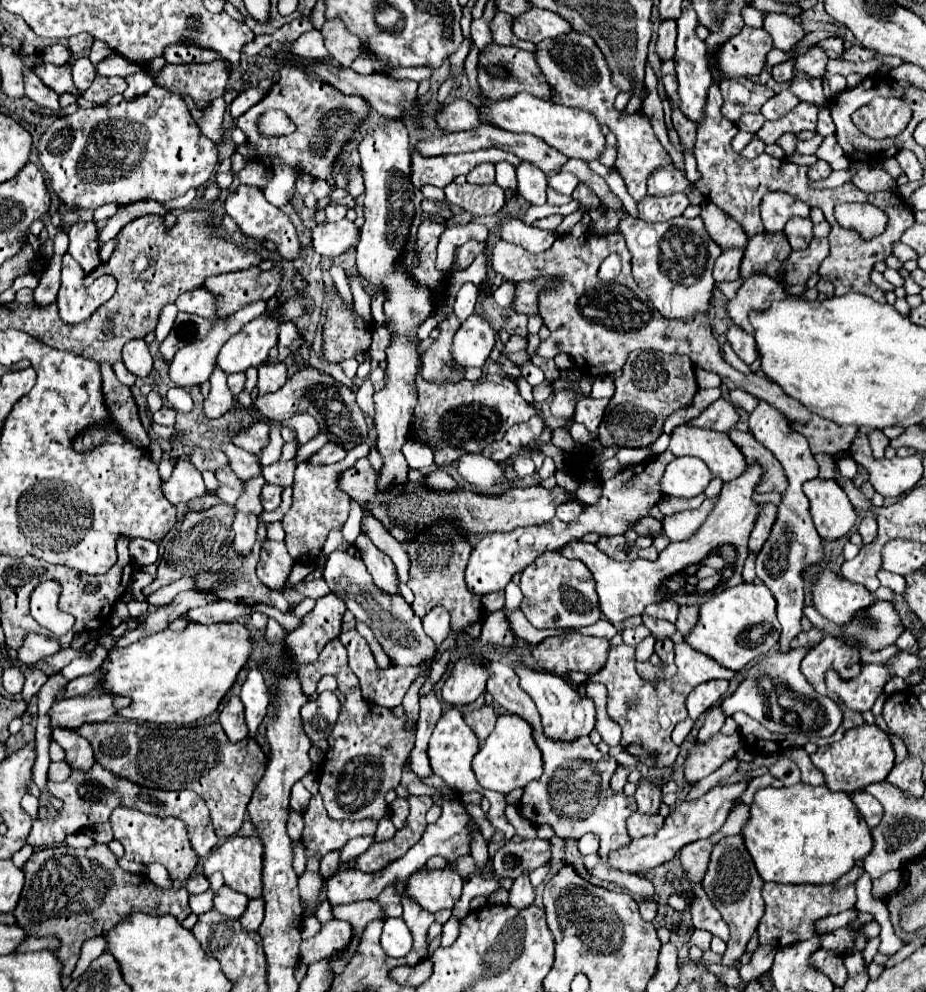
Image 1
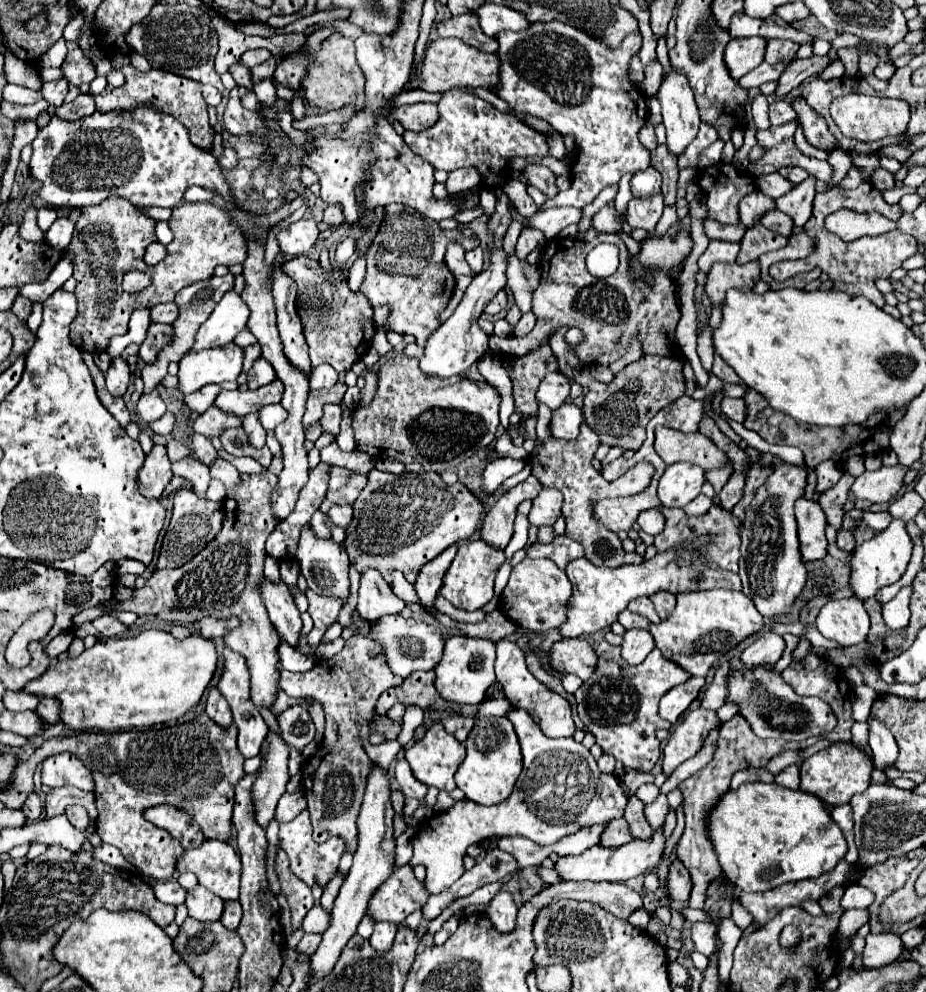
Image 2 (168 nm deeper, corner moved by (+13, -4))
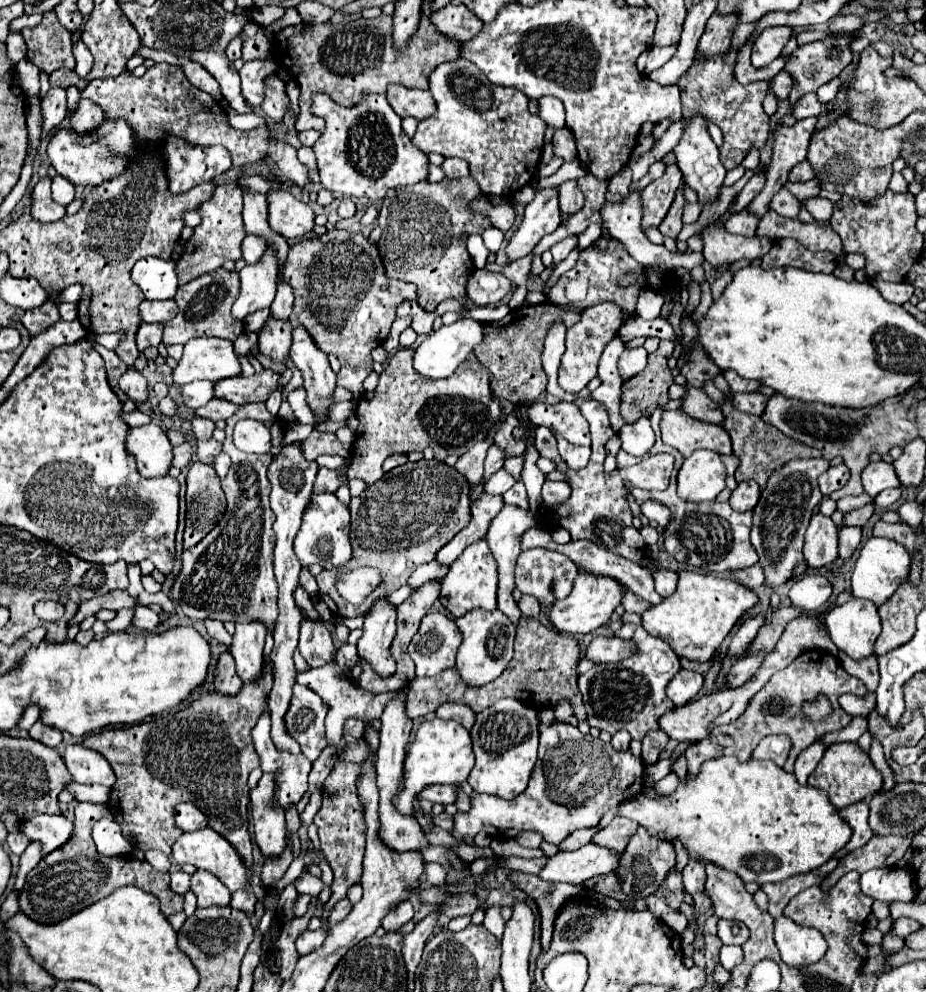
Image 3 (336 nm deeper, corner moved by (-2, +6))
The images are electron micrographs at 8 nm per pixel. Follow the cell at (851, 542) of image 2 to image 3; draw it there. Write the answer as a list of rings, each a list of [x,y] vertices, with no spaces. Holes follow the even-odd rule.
[[[841,527],[839,531],[839,557],[849,559],[861,543],[861,529],[859,527]]]

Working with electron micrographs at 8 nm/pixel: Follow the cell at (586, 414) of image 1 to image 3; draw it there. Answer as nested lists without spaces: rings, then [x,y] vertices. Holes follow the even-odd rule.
[[[535,401],[527,409],[527,417],[533,425],[543,425],[553,431],[561,459],[571,469],[583,469],[589,463],[589,427],[575,403],[561,401],[551,405],[545,401]]]

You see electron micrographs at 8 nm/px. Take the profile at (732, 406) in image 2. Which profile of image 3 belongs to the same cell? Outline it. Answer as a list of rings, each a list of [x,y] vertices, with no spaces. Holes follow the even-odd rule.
[[[735,393],[733,395],[733,407],[743,413],[751,413],[761,417],[767,405],[767,397],[763,393]]]

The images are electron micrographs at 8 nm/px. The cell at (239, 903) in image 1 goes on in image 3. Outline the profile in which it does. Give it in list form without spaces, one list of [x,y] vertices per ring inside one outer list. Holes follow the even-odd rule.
[[[197,869],[191,875],[191,891],[197,897],[197,905],[199,907],[209,907],[209,905],[229,905],[231,901],[231,893],[227,891],[227,887],[209,871]]]

